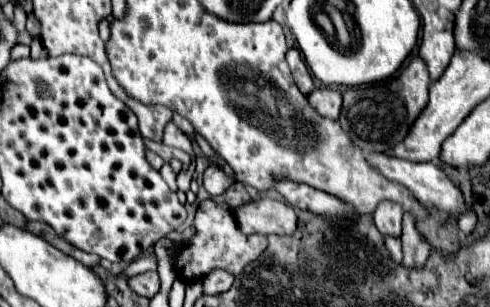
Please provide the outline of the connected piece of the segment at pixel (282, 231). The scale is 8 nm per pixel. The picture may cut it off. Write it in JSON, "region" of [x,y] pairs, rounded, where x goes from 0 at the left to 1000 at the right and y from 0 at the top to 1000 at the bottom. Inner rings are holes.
{"region":[[[535,645],[527,658],[490,671],[478,684],[478,697],[486,704],[490,743],[502,762],[527,756],[527,762],[592,769],[608,736],[600,678],[551,645]]]}

